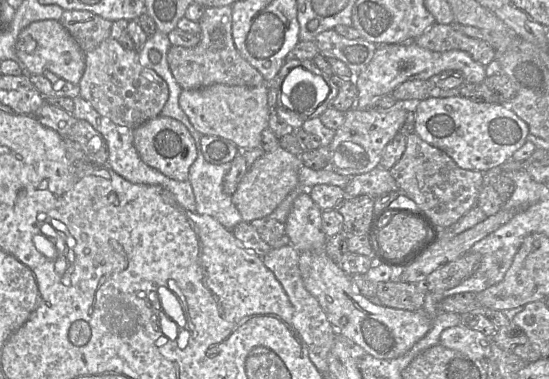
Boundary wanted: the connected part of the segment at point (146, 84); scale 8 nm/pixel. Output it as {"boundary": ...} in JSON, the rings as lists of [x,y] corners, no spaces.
{"boundary":[[[111,37],[94,50],[85,53],[85,69],[78,86],[79,96],[89,102],[102,117],[110,119],[116,125],[133,130],[160,116],[169,96],[167,83],[153,70],[141,66],[138,52],[124,49],[117,40]]]}

